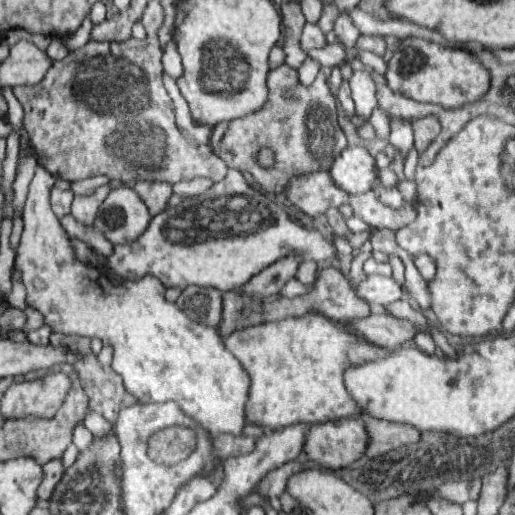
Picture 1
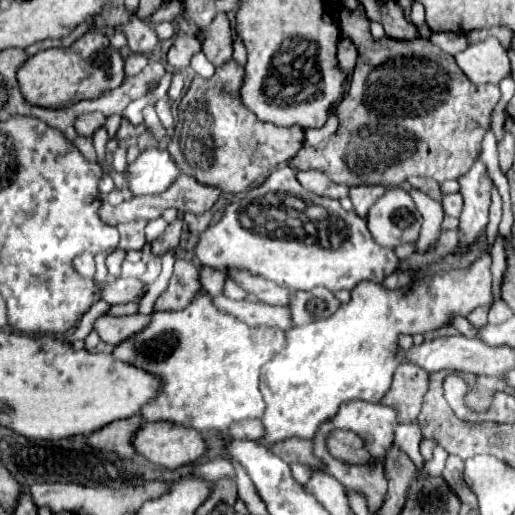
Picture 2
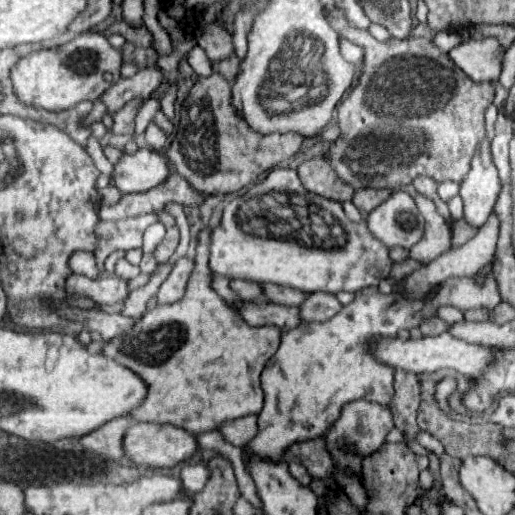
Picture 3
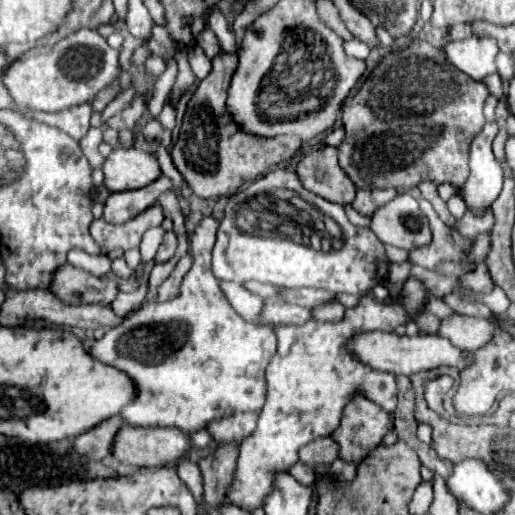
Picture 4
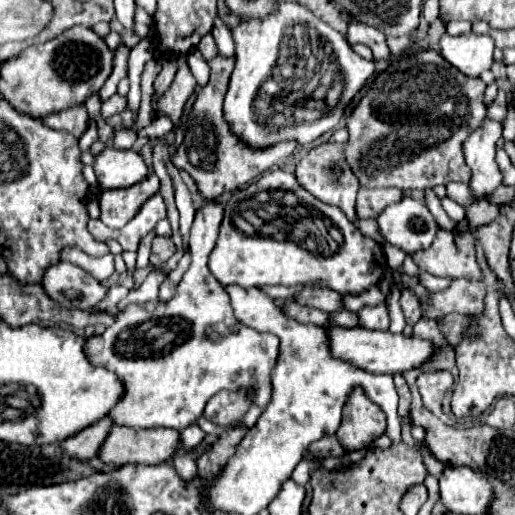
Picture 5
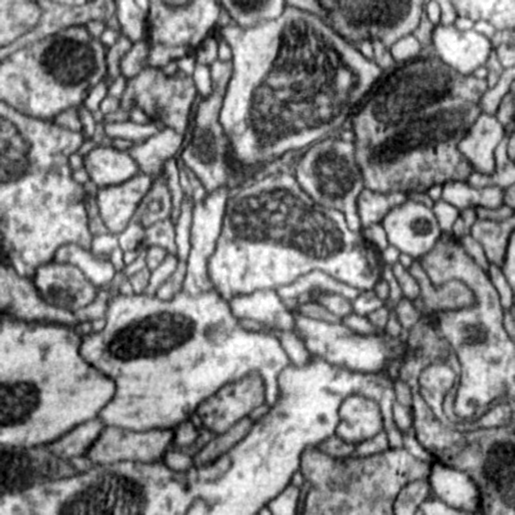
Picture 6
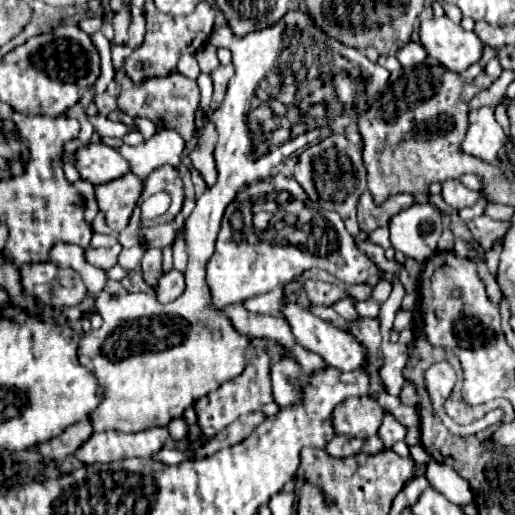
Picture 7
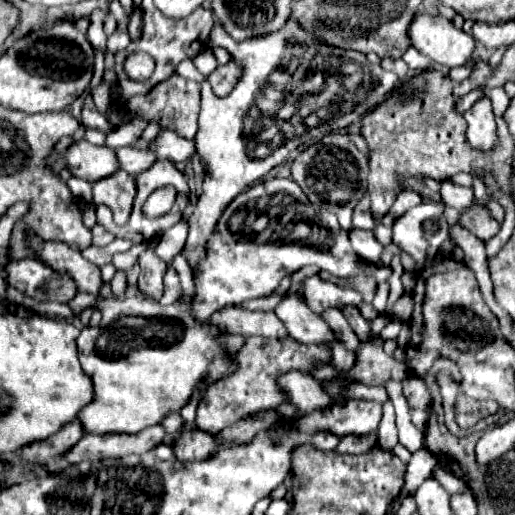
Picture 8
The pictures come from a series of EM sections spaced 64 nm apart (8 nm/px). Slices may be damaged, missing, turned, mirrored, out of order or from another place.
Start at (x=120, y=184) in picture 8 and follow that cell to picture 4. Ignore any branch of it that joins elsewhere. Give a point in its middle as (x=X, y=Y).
(x=123, y=206)

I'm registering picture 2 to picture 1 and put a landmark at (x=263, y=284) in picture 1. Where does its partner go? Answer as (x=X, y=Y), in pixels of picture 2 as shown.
(x=251, y=284)

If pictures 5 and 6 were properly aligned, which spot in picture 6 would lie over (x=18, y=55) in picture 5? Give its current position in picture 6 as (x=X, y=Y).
(x=18, y=55)

